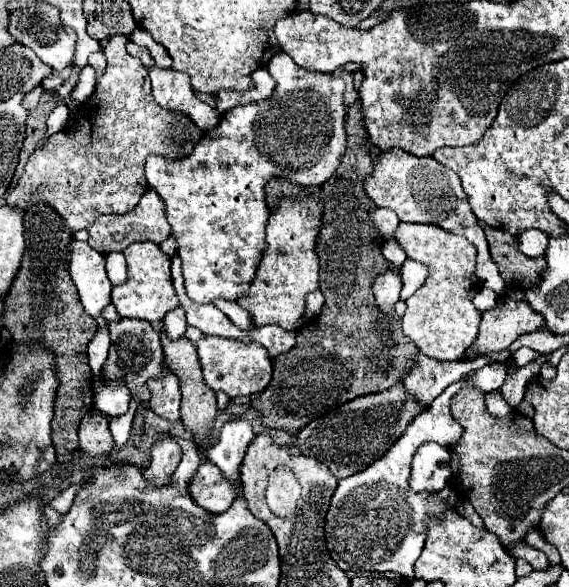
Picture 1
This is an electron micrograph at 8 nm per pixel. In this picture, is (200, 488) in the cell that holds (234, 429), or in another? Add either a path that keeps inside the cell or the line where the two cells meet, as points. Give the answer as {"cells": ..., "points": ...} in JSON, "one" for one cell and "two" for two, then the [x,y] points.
{"cells":"two","points":[[205,460],[210,460],[211,462],[214,462],[225,473],[225,476],[228,479],[231,479],[232,481],[240,481]]}

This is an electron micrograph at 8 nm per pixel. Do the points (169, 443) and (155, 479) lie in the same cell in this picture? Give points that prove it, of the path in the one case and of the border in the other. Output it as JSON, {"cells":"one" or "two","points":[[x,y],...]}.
{"cells":"one","points":[[160,471],[159,480]]}

